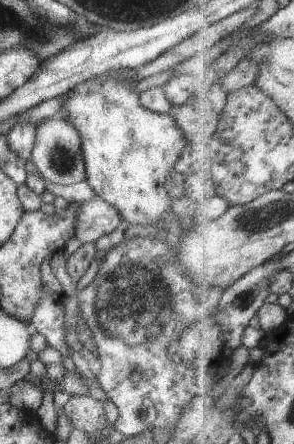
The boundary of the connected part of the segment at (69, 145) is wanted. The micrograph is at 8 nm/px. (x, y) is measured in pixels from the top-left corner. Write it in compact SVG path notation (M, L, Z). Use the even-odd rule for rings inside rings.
M63 118L40 122L36 126L31 159L40 176L50 183L69 186L86 178L80 134Z

